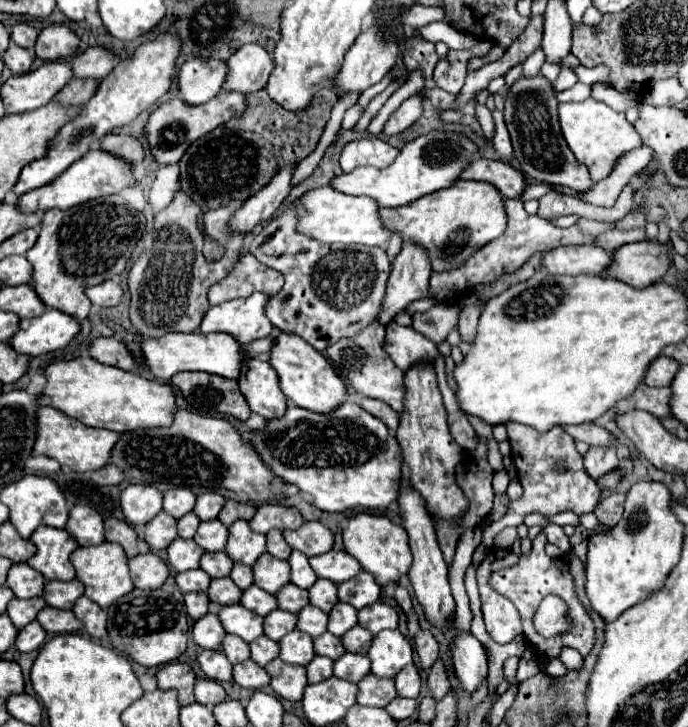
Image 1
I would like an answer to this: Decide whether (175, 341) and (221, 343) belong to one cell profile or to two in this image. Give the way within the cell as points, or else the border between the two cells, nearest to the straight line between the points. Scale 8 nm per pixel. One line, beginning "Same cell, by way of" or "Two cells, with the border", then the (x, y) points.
Same cell, by way of (204, 357)

